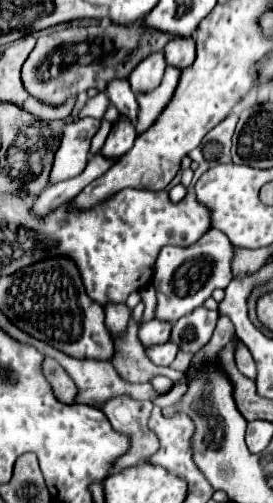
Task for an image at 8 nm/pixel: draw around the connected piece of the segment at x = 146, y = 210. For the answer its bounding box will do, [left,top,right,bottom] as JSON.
[41,189,209,303]

